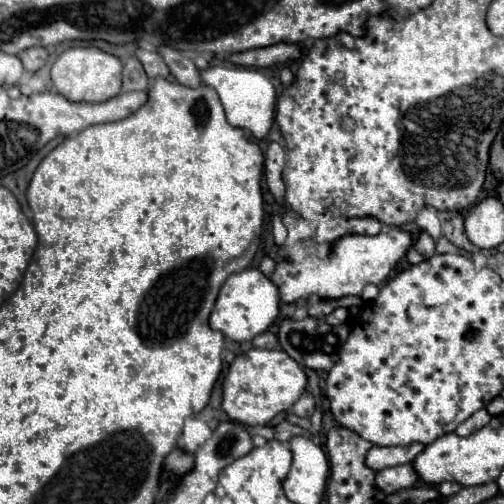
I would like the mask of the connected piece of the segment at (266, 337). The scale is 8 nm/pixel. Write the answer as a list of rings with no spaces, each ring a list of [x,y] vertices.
[[[264,331],[264,333],[256,335],[256,339],[252,339],[252,345],[260,347],[260,349],[276,349],[278,347],[278,339],[274,337],[274,333]]]

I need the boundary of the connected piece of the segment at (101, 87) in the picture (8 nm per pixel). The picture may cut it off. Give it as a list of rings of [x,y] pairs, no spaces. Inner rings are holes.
[[[72,47],[60,53],[52,65],[52,89],[74,103],[104,103],[120,95],[122,61],[96,47]]]

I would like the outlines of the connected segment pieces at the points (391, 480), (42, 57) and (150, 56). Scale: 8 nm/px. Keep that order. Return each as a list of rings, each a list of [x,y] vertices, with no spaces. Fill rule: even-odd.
[[[406,463],[406,465],[396,465],[396,467],[388,467],[384,471],[378,471],[374,485],[382,493],[390,495],[400,489],[408,489],[408,487],[416,485],[416,481],[418,481],[418,475],[412,471],[412,465]]]
[[[30,47],[30,49],[22,51],[22,53],[18,55],[18,59],[22,61],[22,65],[24,65],[26,71],[36,73],[36,71],[42,69],[44,63],[48,61],[48,53],[46,53],[44,47]]]
[[[136,49],[136,59],[144,65],[144,71],[150,79],[156,79],[156,77],[168,77],[170,71],[168,71],[168,65],[164,63],[164,59],[158,55],[158,53],[152,53],[152,51],[144,51],[144,49]]]

